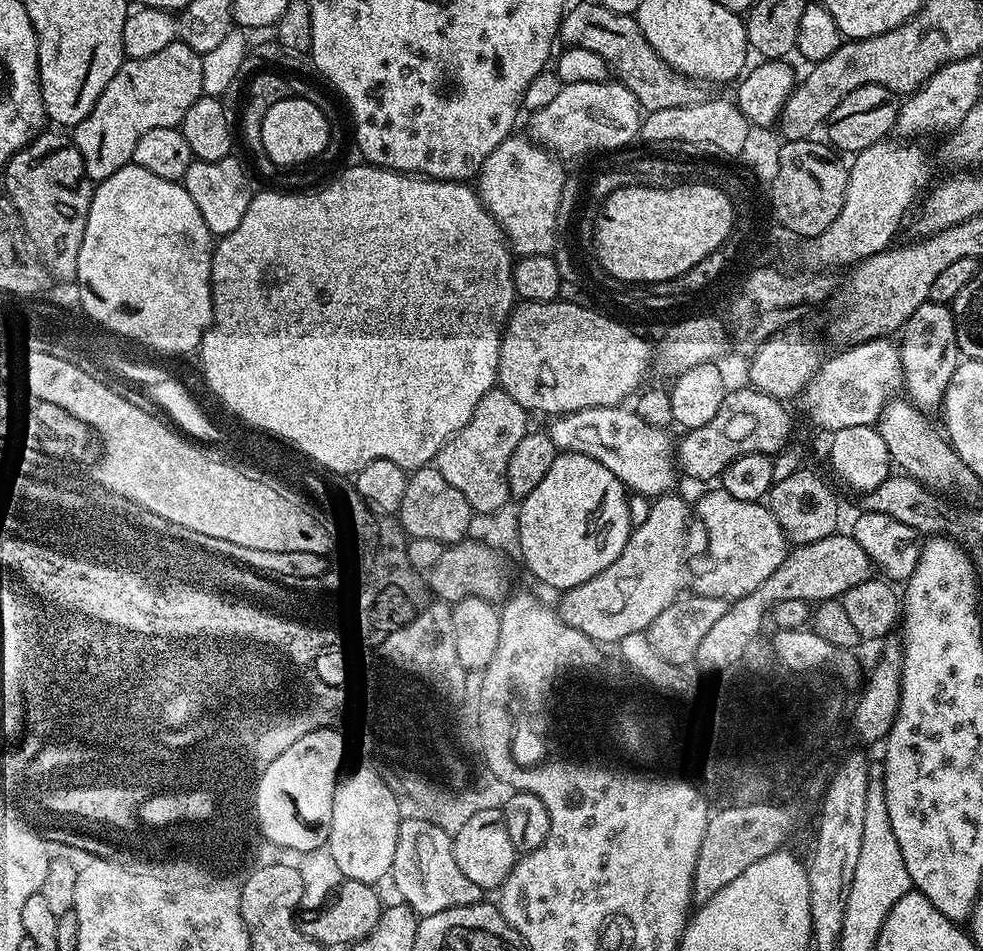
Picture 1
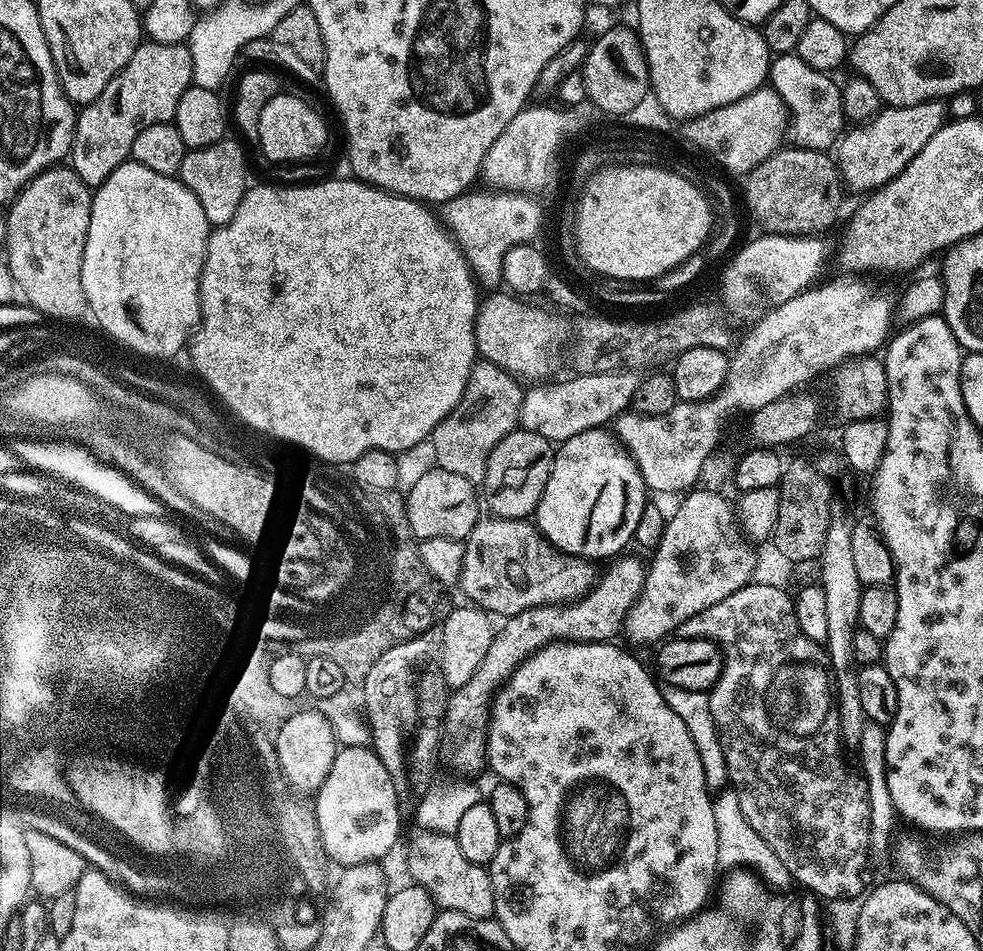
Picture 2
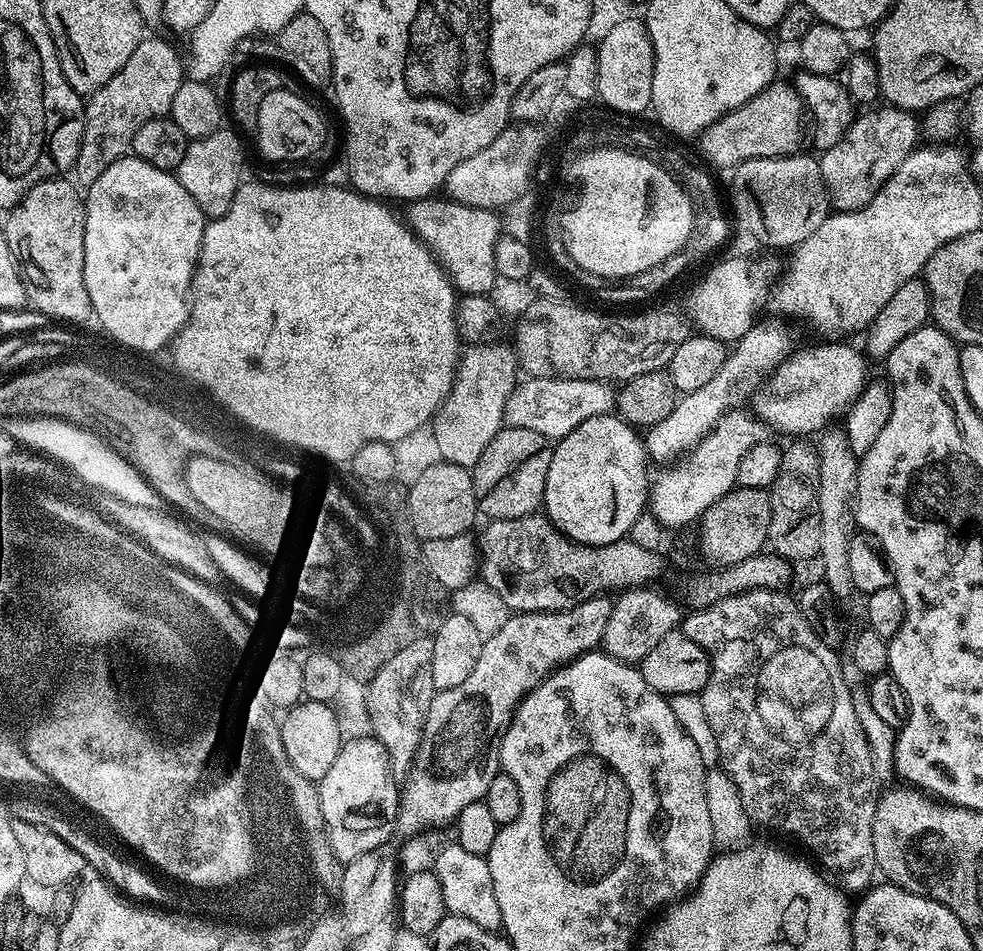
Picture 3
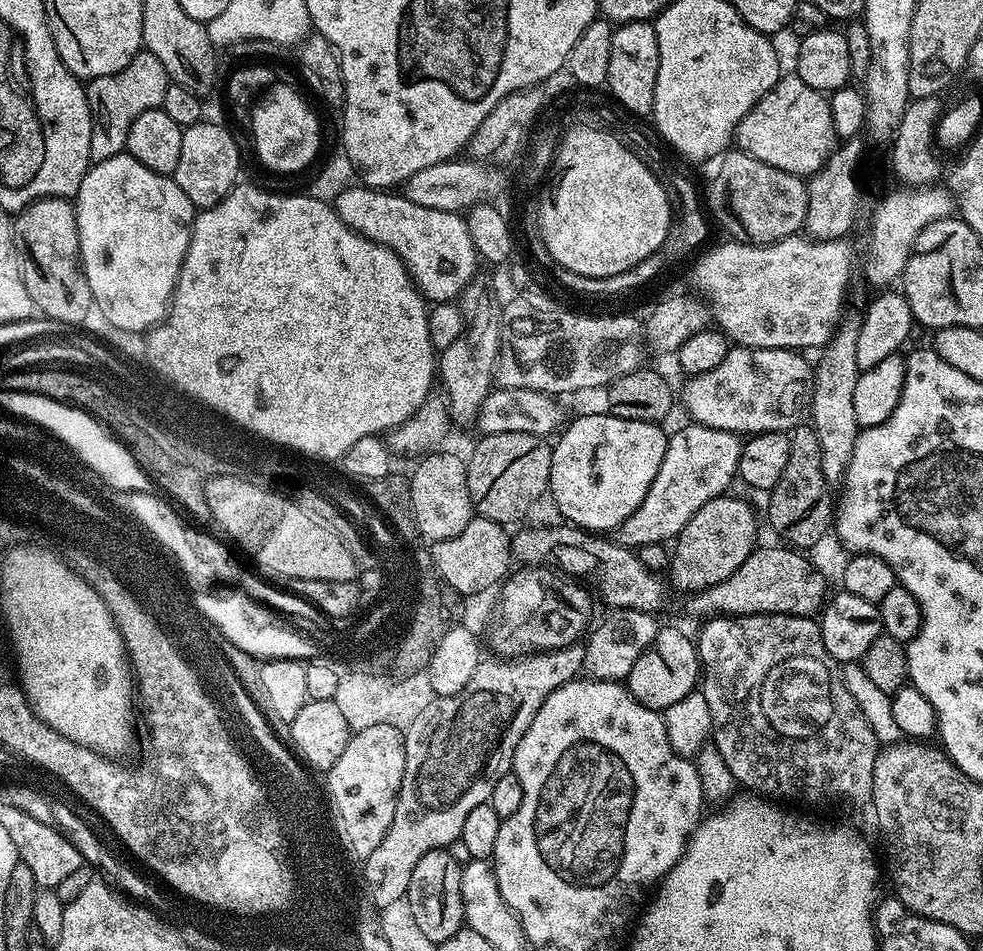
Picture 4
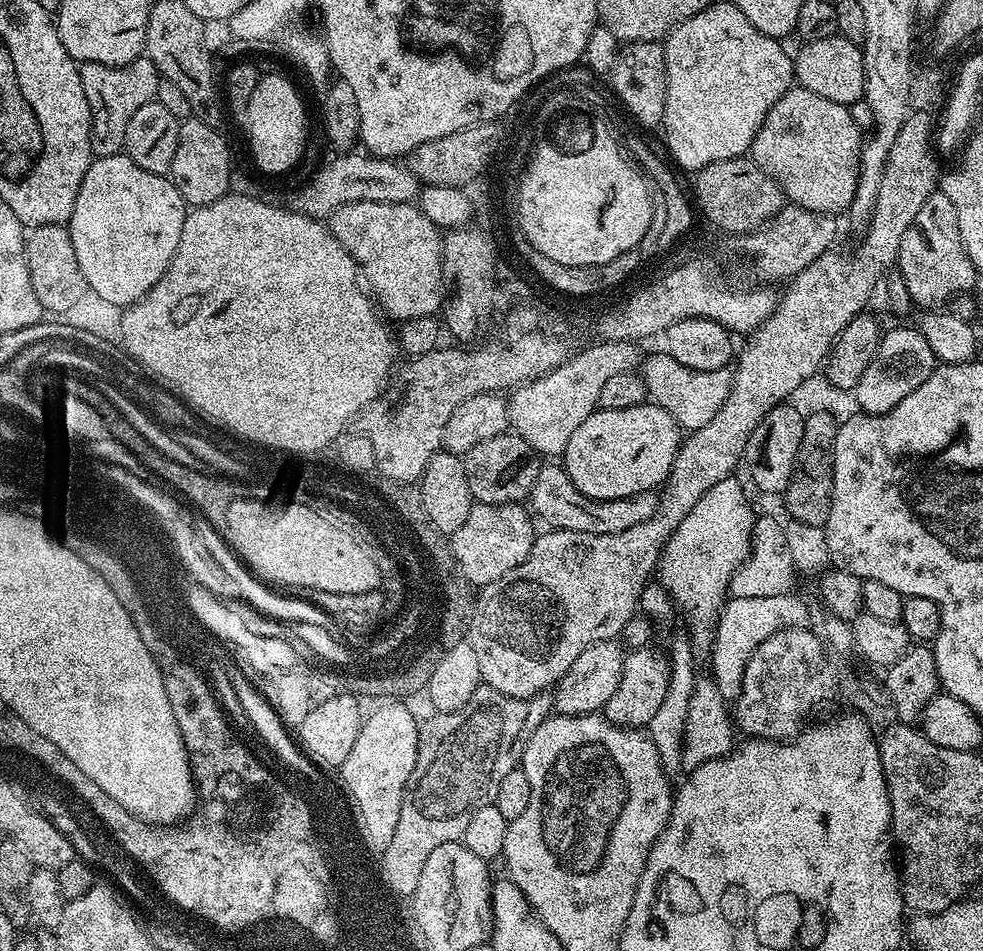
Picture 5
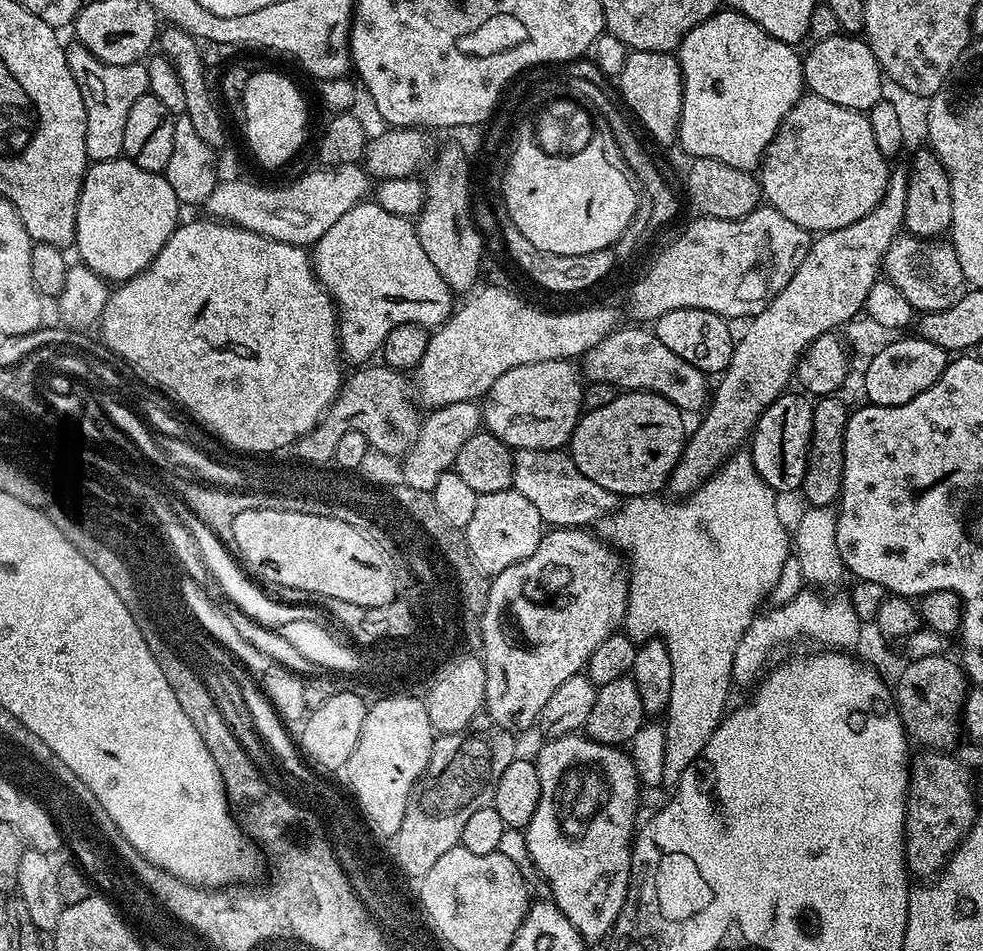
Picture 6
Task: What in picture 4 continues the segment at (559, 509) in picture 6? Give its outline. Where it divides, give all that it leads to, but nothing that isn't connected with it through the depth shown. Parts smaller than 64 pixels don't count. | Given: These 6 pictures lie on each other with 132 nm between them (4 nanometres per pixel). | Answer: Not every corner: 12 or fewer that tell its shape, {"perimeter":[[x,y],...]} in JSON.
{"perimeter":[[688,422],[638,510],[624,548],[675,541],[733,487],[742,440]]}

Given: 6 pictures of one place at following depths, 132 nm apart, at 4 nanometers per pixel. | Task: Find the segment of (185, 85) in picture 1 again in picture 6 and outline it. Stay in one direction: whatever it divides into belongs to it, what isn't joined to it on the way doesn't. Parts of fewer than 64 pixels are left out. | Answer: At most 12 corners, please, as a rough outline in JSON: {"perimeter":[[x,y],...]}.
{"perimeter":[[79,42],[66,66],[86,106],[89,161],[121,159],[147,63],[107,64]]}

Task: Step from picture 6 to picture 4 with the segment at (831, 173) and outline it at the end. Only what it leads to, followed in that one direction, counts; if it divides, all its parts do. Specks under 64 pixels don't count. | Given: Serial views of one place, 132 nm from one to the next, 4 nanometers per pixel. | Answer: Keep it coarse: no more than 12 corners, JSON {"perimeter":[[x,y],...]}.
{"perimeter":[[794,74],[736,127],[739,151],[801,178],[838,144],[828,96]]}

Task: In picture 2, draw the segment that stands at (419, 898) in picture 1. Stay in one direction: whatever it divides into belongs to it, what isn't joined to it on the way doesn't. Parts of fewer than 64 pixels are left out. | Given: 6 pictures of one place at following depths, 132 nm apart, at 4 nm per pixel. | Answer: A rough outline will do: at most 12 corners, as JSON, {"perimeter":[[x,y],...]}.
{"perimeter":[[417,831],[408,872],[437,909],[489,919],[485,865],[455,835]]}

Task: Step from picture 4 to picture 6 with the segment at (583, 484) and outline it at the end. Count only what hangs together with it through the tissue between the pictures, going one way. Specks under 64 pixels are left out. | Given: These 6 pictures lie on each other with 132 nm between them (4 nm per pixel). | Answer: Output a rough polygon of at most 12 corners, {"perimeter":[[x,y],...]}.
{"perimeter":[[624,390],[570,455],[617,497],[651,496],[684,453],[680,409]]}

